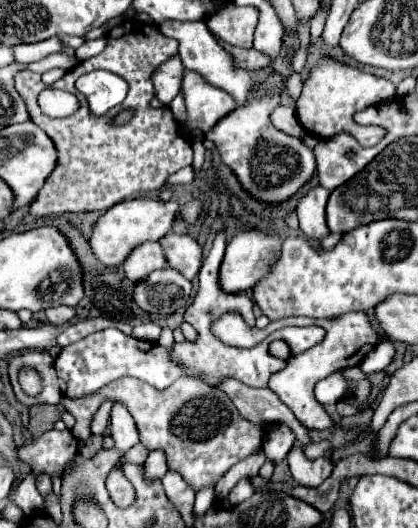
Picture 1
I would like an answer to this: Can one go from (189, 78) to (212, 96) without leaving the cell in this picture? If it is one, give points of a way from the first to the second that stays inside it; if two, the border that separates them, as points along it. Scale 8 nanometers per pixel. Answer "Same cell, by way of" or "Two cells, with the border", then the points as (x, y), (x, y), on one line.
Same cell, by way of (194, 92)

